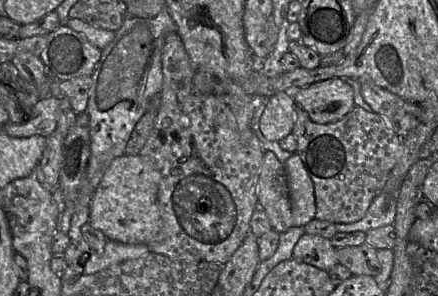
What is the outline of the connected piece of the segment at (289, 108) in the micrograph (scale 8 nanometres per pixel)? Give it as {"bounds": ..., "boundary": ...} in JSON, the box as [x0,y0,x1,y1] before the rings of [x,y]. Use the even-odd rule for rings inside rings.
{"bounds":[259,92,296,141],"boundary":[[[278,92],[267,99],[259,128],[270,141],[280,141],[292,133],[295,124],[296,103],[290,92]]]}

